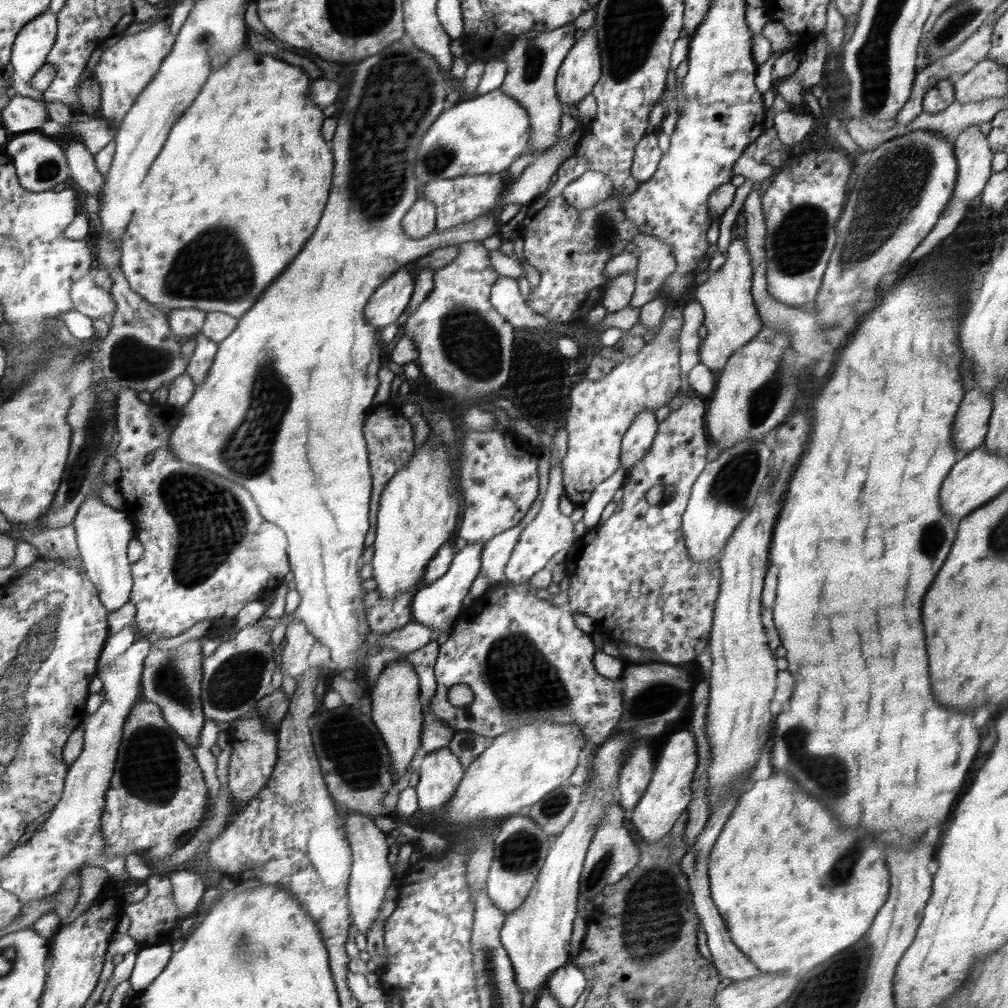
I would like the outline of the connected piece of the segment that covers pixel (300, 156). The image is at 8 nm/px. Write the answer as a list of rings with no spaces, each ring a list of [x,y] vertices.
[[[243,49],[240,54],[231,57],[231,61],[222,69],[216,70],[204,86],[203,93],[196,102],[187,110],[180,122],[172,129],[172,134],[164,147],[163,153],[151,167],[151,173],[142,184],[142,196],[136,204],[134,218],[130,222],[128,232],[121,240],[122,264],[120,269],[129,278],[131,287],[143,294],[148,302],[157,307],[170,308],[173,312],[182,308],[200,308],[211,312],[225,312],[244,318],[256,301],[266,292],[273,281],[283,273],[288,265],[299,256],[302,246],[312,238],[316,224],[322,216],[322,210],[326,206],[326,200],[330,196],[330,180],[332,180],[332,150],[328,142],[322,140],[320,128],[322,122],[327,120],[322,116],[322,110],[312,104],[308,98],[308,90],[315,82],[308,78],[308,74],[299,66],[288,64],[283,60],[264,54],[263,51]]]

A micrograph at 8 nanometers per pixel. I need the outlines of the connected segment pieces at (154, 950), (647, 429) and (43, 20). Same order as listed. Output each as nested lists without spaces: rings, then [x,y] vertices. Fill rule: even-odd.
[[[172,943],[144,947],[139,951],[139,961],[131,979],[133,990],[140,994],[154,984],[170,965],[173,954]]]
[[[644,409],[631,424],[631,429],[623,437],[623,467],[630,469],[640,463],[644,455],[648,453],[652,442],[656,437],[658,420],[654,412]]]
[[[48,10],[40,18],[28,23],[21,30],[13,50],[14,75],[12,82],[18,88],[20,95],[26,95],[36,100],[45,100],[45,94],[32,87],[32,80],[38,76],[48,57],[53,51],[59,35],[59,18],[52,10]]]

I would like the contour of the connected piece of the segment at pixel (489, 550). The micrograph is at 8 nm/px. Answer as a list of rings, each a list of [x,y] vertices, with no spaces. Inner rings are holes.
[[[540,482],[540,494],[538,494],[536,502],[532,503],[532,508],[528,510],[528,514],[525,514],[516,526],[504,530],[504,532],[493,536],[484,543],[481,556],[481,572],[486,575],[492,587],[507,583],[504,567],[506,567],[506,563],[508,563],[508,559],[510,559],[510,555],[512,555],[512,551],[525,526],[528,526],[538,514],[544,495],[546,495],[546,484],[548,482]]]

